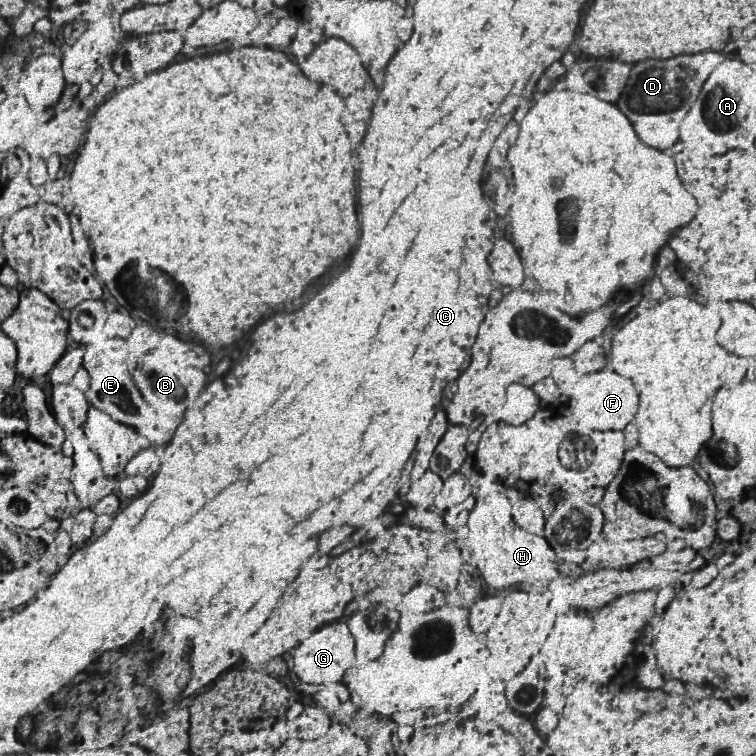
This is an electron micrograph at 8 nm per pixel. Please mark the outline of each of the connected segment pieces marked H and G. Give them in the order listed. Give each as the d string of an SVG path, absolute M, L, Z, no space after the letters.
M477 494L475 498L475 506L469 512L467 518L467 528L469 528L469 550L475 558L477 570L483 578L488 588L505 588L521 585L521 582L529 582L529 584L549 584L555 576L557 576L557 554L555 550L547 544L545 538L537 538L531 532L525 532L521 528L517 528L517 524L513 524L513 514L511 514L511 502L505 494Z
M335 620L335 622L329 622L321 628L317 628L309 638L299 642L289 652L289 668L303 682L333 684L333 682L339 682L341 676L345 674L345 670L353 666L353 660L355 660L353 650L355 650L353 636L347 630L345 620Z

